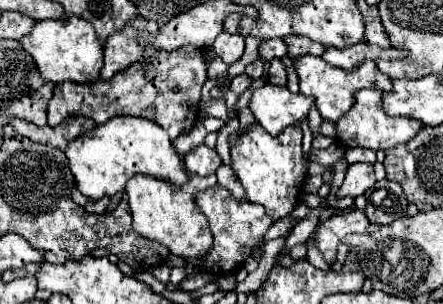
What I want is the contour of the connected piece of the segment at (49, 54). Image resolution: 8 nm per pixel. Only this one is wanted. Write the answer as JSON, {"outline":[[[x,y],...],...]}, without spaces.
{"outline":[[[68,16],[64,20],[42,20],[34,22],[32,30],[20,38],[22,48],[34,58],[42,78],[50,82],[94,82],[100,78],[100,68],[104,62],[102,56],[102,44],[98,36],[94,34],[94,28],[90,22],[78,18],[78,16]]]}

